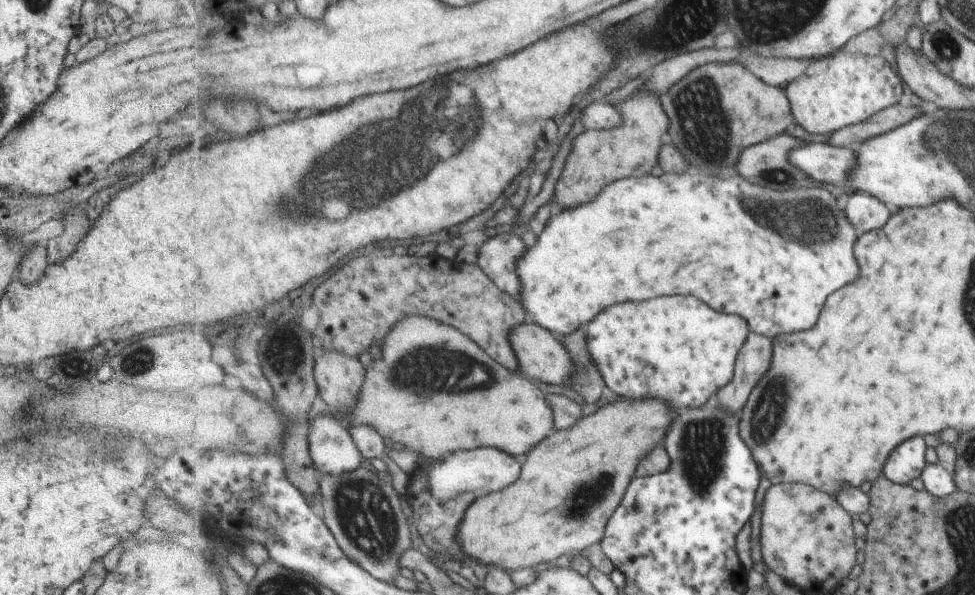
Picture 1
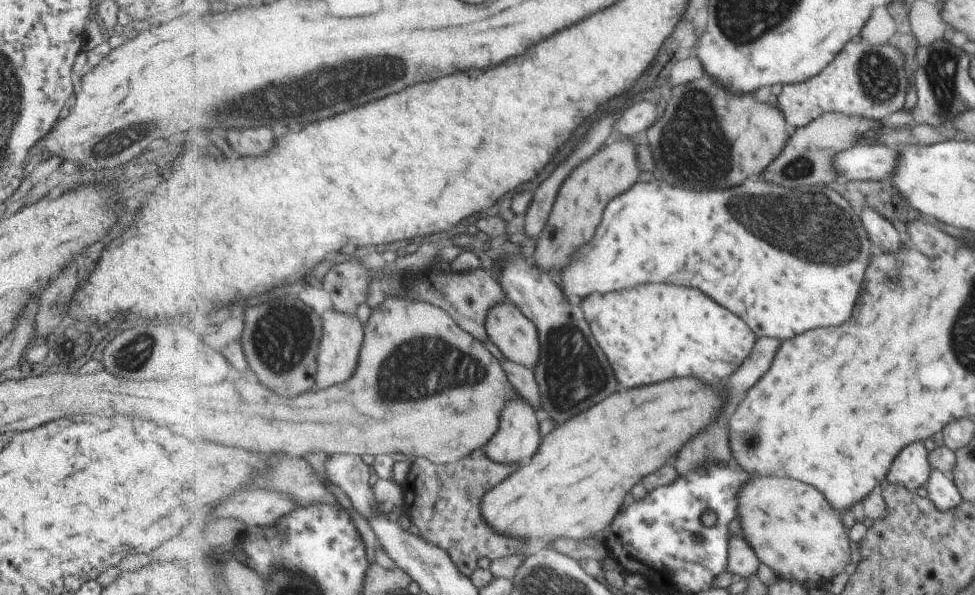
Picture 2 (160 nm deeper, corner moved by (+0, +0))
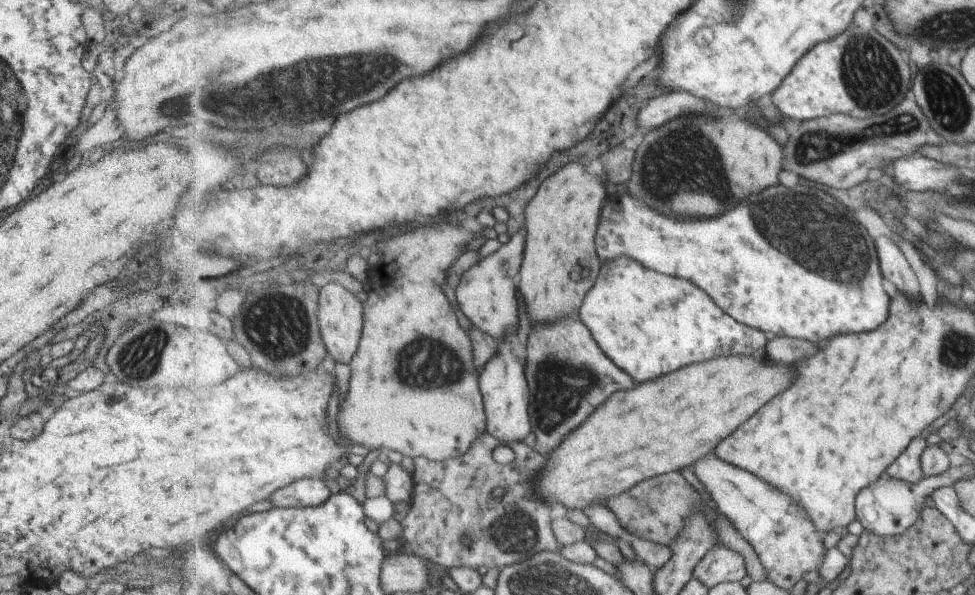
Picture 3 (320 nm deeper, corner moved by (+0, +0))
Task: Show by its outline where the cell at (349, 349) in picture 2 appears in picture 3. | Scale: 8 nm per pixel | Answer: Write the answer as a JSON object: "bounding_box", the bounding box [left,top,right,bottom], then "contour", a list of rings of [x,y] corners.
{"bounding_box":[318,282,364,365],"contour":[[[327,282],[320,287],[318,319],[329,354],[338,362],[350,365],[359,350],[364,333],[364,302],[357,298],[357,293],[347,290],[345,286],[335,282]]]}

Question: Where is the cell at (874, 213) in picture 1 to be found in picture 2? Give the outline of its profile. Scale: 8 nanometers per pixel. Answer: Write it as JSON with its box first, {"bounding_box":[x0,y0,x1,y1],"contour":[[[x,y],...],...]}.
{"bounding_box":[861,210,901,253],"contour":[[[863,210],[861,218],[863,218],[863,228],[867,230],[867,234],[871,234],[870,239],[877,252],[893,253],[899,250],[901,246],[899,232],[887,220],[877,216],[873,210]]]}

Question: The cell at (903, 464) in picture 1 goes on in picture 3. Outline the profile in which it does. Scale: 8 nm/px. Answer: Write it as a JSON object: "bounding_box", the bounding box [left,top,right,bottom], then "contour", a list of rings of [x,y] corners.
{"bounding_box":[885,438,925,484],"contour":[[[912,438],[905,450],[889,464],[885,472],[892,478],[913,484],[922,477],[919,457],[924,451],[925,439]]]}

